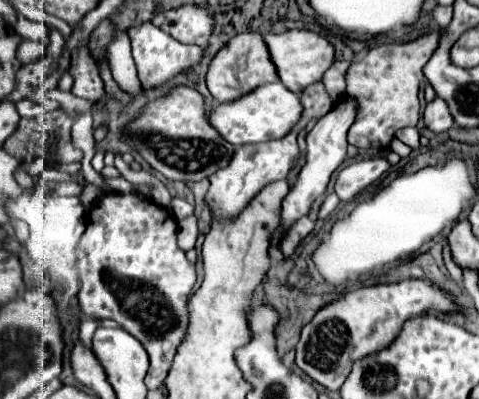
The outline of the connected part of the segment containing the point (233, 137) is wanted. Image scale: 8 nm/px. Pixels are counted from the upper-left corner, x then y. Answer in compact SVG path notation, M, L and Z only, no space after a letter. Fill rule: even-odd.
M277 81L271 85L261 85L259 89L253 89L251 93L235 101L215 105L209 115L209 123L227 143L239 147L247 143L263 143L285 137L295 127L299 117L301 117L299 97L287 91L287 87Z

